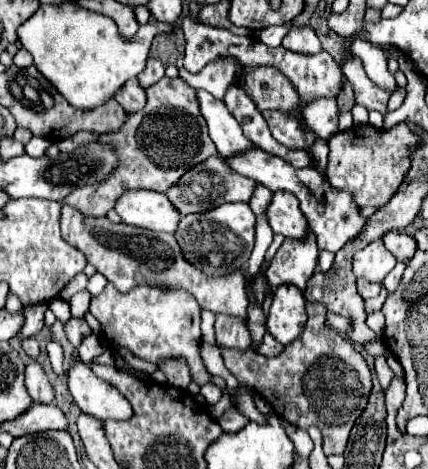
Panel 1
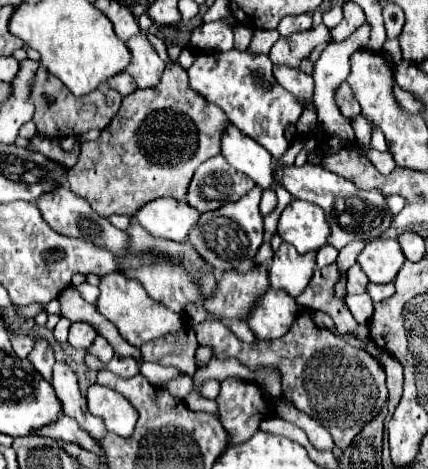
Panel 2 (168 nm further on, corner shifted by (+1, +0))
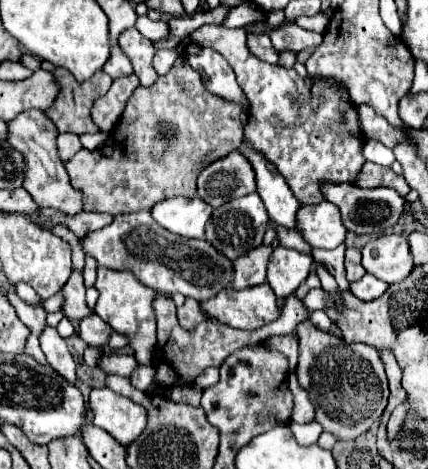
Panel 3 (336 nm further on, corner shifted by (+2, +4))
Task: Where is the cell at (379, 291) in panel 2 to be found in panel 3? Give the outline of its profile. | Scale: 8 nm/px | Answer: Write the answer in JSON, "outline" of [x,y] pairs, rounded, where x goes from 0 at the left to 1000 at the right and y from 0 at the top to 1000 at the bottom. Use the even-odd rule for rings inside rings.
{"outline":[[[855,582],[841,599],[818,603],[818,616],[822,616],[822,629],[832,629],[836,638],[869,642],[869,638],[897,629],[897,620],[907,616],[907,603],[897,603],[897,599],[888,599],[888,595]]]}

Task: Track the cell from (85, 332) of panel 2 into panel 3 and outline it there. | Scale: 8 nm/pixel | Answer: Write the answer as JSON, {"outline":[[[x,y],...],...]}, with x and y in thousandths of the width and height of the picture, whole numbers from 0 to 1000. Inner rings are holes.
{"outline":[[[229,672],[196,676],[182,697],[182,719],[201,736],[248,736],[257,710],[262,710],[262,697],[252,697]]]}

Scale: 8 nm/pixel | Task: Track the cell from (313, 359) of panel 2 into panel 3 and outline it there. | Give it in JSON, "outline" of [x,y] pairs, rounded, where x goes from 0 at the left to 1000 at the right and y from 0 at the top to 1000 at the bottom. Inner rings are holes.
{"outline":[[[724,684],[692,697],[692,719],[701,731],[692,804],[734,859],[738,898],[790,940],[818,940],[855,923],[893,889],[907,859],[907,808],[883,748],[855,731],[813,736],[799,719],[738,701]],[[790,829],[804,829],[804,838],[790,838]]]}

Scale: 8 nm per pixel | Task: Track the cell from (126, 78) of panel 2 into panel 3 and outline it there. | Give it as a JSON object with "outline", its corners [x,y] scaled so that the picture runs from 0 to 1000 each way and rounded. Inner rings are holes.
{"outline":[[[276,96],[262,100],[262,117],[252,126],[252,134],[243,139],[243,156],[252,156],[262,168],[280,168],[294,160],[308,160],[308,139],[304,126],[280,109]]]}

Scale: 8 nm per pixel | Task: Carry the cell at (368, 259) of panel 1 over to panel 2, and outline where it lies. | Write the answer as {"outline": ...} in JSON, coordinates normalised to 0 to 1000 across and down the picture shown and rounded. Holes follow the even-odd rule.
{"outline":[[[890,505],[871,510],[853,522],[834,552],[857,582],[862,599],[871,603],[914,603],[946,561],[946,544],[937,535],[937,522],[923,510]]]}

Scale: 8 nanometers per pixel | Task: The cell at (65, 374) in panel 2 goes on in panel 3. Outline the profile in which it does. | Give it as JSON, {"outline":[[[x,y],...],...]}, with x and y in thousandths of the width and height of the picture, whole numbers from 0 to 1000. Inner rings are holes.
{"outline":[[[107,697],[103,710],[93,714],[93,736],[98,736],[98,748],[107,753],[112,778],[140,800],[150,800],[159,817],[173,821],[178,817],[178,774],[159,748],[154,727],[136,714],[136,706],[121,697]]]}

